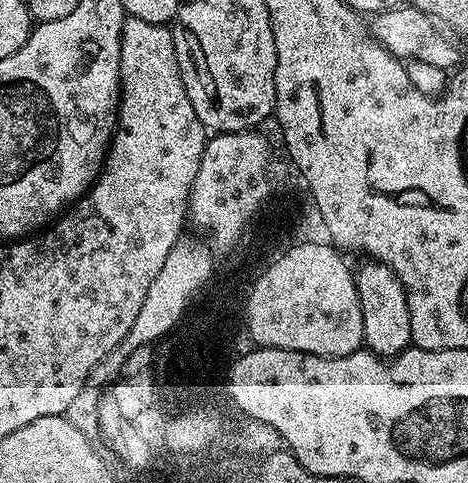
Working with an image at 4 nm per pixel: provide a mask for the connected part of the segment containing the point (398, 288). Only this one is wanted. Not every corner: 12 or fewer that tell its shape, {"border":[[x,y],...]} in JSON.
{"border":[[386,264],[355,272],[363,344],[392,358],[413,338],[405,287]]}

